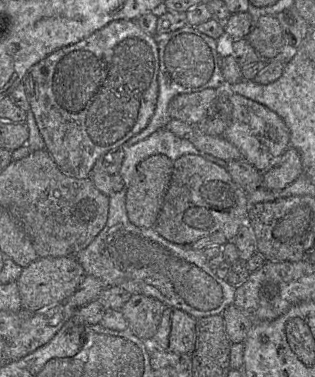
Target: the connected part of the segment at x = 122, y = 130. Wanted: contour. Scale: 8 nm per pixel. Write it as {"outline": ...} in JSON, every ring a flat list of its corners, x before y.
{"outline":[[134,20,112,21,32,66,23,79,30,110,44,140,44,149,64,174,75,178,90,177,101,155,117,149,146,127,156,107,158,72,157,37,144,32]]}

